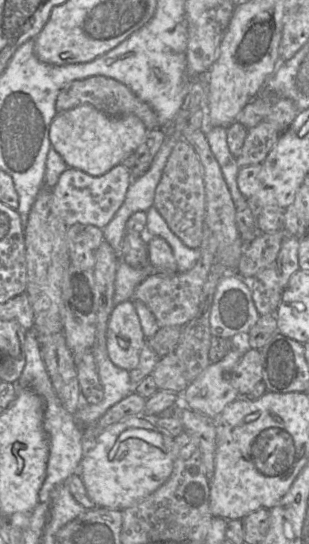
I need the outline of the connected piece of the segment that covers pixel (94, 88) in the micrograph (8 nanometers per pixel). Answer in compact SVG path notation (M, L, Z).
M92 76L69 82L59 92L55 108L57 113L61 113L83 104L92 105L112 117L134 115L142 121L147 131L160 128L157 114L153 108L135 95L126 85L110 77Z

